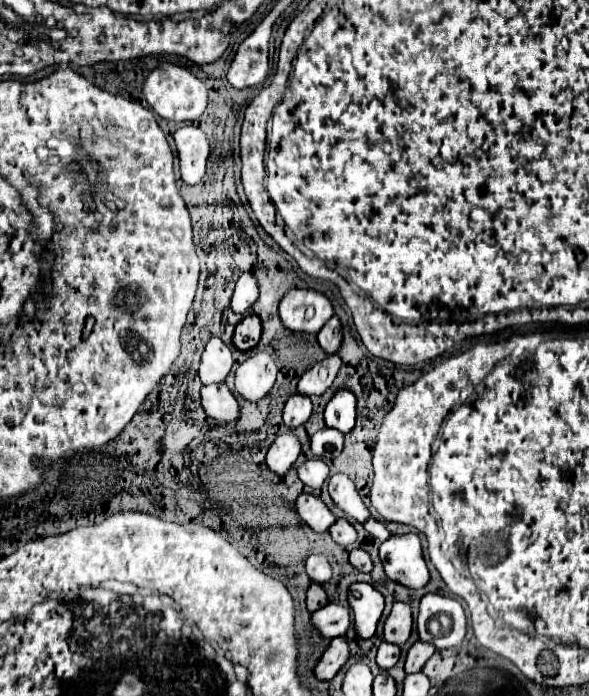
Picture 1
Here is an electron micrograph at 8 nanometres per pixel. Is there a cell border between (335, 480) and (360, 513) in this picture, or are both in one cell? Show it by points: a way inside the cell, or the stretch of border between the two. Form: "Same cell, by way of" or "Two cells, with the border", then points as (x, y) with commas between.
Same cell, by way of (341, 485)

